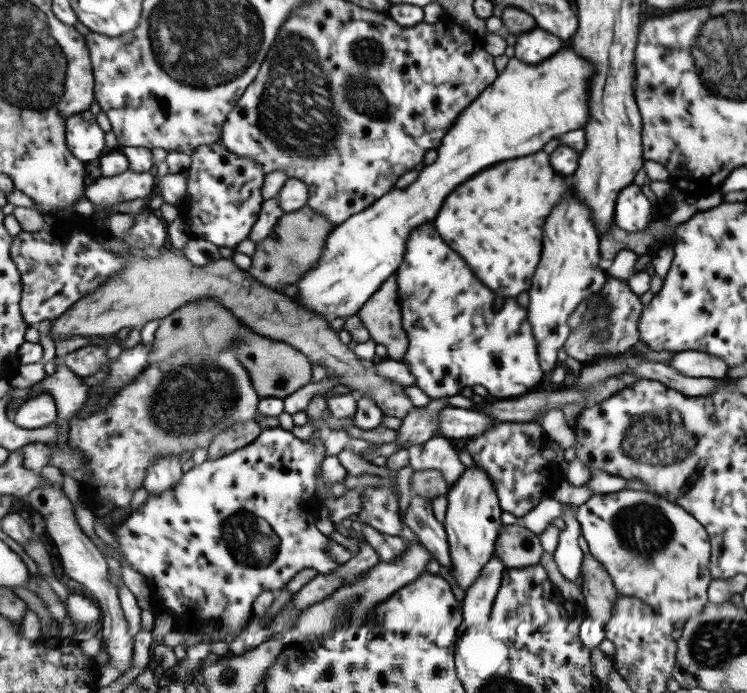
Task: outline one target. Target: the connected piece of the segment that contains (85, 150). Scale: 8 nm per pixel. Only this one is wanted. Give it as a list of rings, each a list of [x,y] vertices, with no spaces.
[[[91,110],[71,116],[67,128],[68,145],[77,158],[88,162],[107,152],[107,136]]]

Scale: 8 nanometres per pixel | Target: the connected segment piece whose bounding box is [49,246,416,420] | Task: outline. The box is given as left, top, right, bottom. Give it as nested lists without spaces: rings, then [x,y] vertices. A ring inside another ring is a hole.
[[[170,246],[159,250],[159,253],[157,258],[150,258],[142,253],[139,257],[131,257],[126,270],[110,278],[98,292],[84,297],[84,300],[73,305],[63,316],[51,322],[51,339],[54,341],[69,336],[101,338],[105,334],[117,334],[123,328],[143,326],[149,320],[161,321],[184,304],[209,297],[223,303],[255,332],[288,342],[290,346],[304,352],[313,364],[325,365],[330,376],[337,377],[352,394],[371,396],[385,415],[402,420],[416,408],[403,391],[402,385],[379,376],[373,369],[373,361],[361,360],[353,351],[349,351],[349,346],[339,340],[339,334],[331,328],[330,322],[302,308],[295,299],[283,292],[257,282],[248,271],[235,266],[231,259],[220,259],[207,266],[197,266]]]

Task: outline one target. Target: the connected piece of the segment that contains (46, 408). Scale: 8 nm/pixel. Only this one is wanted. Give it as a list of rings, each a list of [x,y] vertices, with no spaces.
[[[41,393],[25,401],[14,414],[13,421],[21,428],[45,428],[58,420],[58,406],[51,393]]]

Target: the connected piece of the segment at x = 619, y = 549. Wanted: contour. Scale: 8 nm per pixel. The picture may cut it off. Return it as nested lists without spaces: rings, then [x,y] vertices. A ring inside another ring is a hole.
[[[623,490],[592,495],[579,507],[577,520],[581,524],[589,552],[593,553],[612,575],[620,596],[640,599],[671,624],[685,622],[701,613],[701,609],[708,602],[706,590],[712,579],[708,567],[710,543],[703,526],[683,507],[649,490]]]

